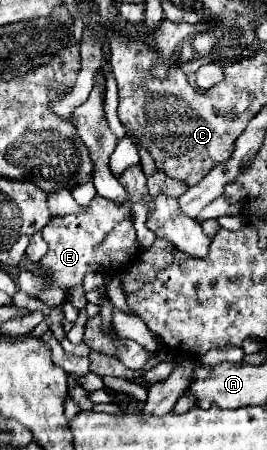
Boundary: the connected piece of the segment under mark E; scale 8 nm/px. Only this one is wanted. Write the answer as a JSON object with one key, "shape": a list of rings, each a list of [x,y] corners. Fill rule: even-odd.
{"shape":[[[96,196],[90,202],[88,212],[52,218],[42,228],[42,238],[48,244],[48,252],[42,258],[40,266],[50,276],[48,286],[60,286],[62,290],[70,290],[82,284],[86,272],[96,272],[102,268],[118,268],[138,254],[138,242],[132,226],[130,208],[114,204],[102,196]]]}

